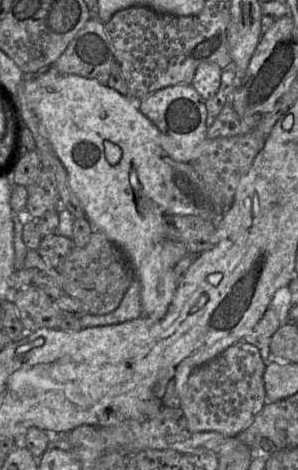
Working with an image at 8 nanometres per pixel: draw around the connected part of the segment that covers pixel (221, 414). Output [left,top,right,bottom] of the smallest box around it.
[181,340,266,437]

